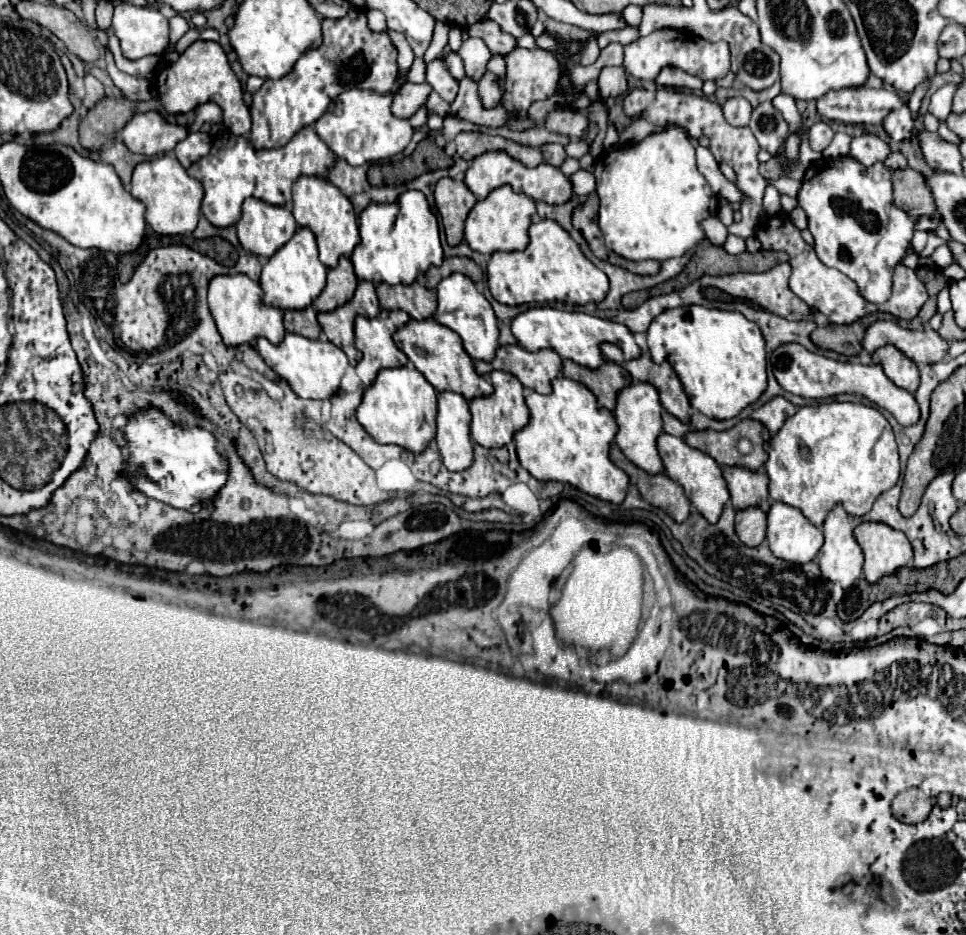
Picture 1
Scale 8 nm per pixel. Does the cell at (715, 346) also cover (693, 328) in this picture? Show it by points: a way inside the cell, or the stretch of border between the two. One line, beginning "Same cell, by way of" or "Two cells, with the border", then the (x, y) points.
Same cell, by way of (704, 335)

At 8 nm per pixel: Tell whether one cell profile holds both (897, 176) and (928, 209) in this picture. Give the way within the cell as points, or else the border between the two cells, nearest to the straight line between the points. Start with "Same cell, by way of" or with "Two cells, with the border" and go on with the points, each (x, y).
Same cell, by way of (912, 194)

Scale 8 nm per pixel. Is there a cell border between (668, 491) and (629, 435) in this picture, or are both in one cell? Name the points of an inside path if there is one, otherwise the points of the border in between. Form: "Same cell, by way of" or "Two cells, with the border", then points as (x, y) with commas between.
Two cells, with the border (615, 442), (622, 450), (622, 453), (636, 467), (643, 469), (650, 475), (659, 475), (664, 472)

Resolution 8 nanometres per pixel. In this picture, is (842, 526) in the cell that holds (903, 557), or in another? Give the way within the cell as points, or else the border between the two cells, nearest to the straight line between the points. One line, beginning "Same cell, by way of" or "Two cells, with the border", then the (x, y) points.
Two cells, with the border (855, 525), (854, 537), (856, 538), (858, 545), (860, 545), (860, 547), (862, 548), (864, 556), (862, 577)

